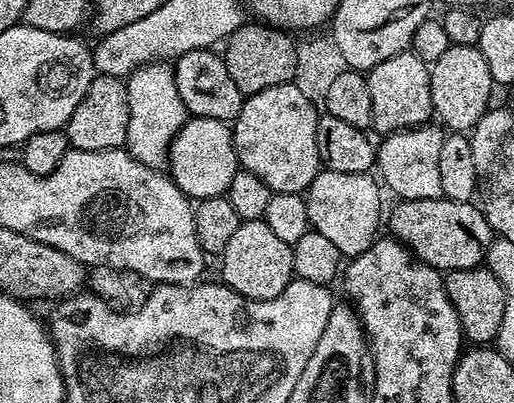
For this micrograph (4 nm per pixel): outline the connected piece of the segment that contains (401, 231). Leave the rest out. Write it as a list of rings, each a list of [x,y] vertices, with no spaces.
[[[404,199],[388,211],[389,234],[420,261],[440,272],[483,266],[492,238],[491,227],[481,206],[473,202],[440,199]]]

